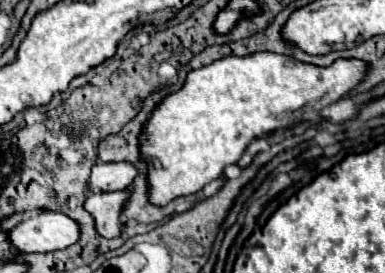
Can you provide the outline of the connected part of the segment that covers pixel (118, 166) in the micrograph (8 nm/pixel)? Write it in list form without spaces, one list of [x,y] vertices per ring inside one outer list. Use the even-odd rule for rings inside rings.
[[[100,162],[92,168],[90,188],[102,192],[114,192],[128,188],[138,176],[138,168],[130,162]]]

